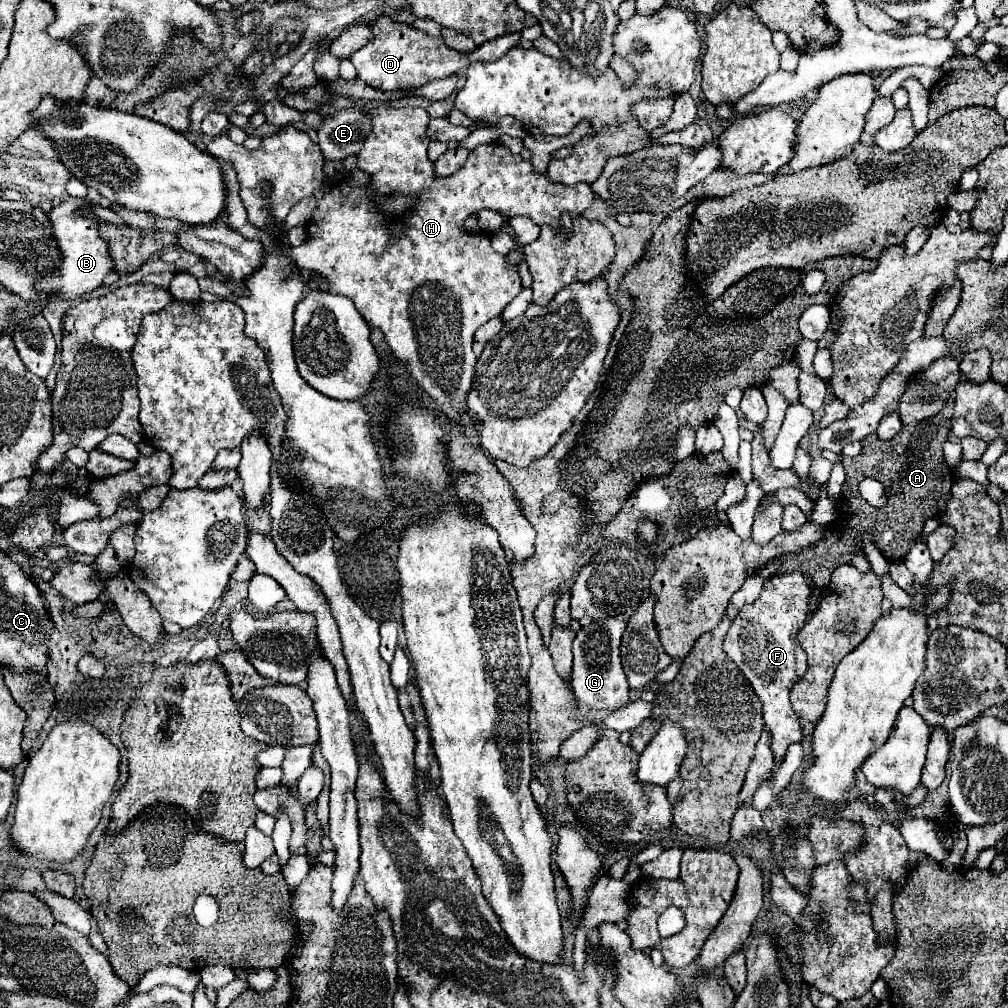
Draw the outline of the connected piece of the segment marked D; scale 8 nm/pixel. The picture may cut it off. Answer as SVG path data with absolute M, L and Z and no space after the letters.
M380 15L370 25L372 39L358 49L350 61L354 63L358 77L368 83L374 89L382 91L396 91L406 87L422 87L424 83L430 83L434 79L444 79L454 73L464 73L472 61L478 59L478 51L474 53L462 53L456 49L446 47L442 39L430 37L406 23L400 23L388 15Z

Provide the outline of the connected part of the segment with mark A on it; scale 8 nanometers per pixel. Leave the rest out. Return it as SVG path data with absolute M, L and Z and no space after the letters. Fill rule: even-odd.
M950 399L936 417L918 425L904 425L894 439L882 441L876 433L864 437L862 453L858 457L844 459L846 481L840 493L840 521L826 525L828 535L824 539L798 553L786 555L784 569L780 573L802 573L804 577L816 581L816 587L828 587L834 569L840 565L850 565L852 555L856 551L864 551L862 541L858 541L858 533L872 535L872 543L882 551L884 557L888 557L888 561L902 561L922 533L926 519L936 515L940 517L952 497L952 469L946 465L942 453L942 445L950 433L952 413L954 405ZM868 477L880 481L886 489L888 501L884 507L872 507L860 497L858 483Z

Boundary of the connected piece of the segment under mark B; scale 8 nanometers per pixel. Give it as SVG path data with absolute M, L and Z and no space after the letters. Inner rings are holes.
M68 199L56 205L50 213L50 223L58 241L60 261L50 273L38 273L34 289L38 295L46 295L48 301L76 301L84 299L88 293L102 285L102 279L112 269L112 259L108 255L108 245L98 235L98 221L124 223L112 209L94 205L86 199Z

